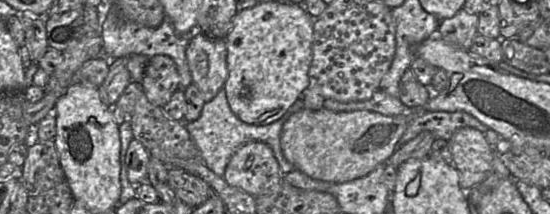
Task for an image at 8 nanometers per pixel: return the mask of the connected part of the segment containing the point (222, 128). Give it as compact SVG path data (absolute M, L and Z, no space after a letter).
M222 88L212 100L205 102L201 115L197 120L184 123L199 150L200 158L216 175L223 176L233 153L240 146L252 141L264 142L271 147L281 173L285 175L291 172L294 167L285 159L281 150L280 136L282 128L286 120L302 108L304 108L304 101L302 97L299 97L280 119L266 125L247 124L233 113L227 101L226 91Z

